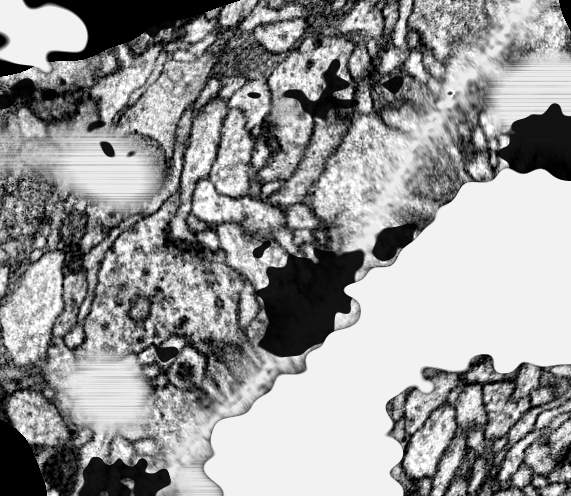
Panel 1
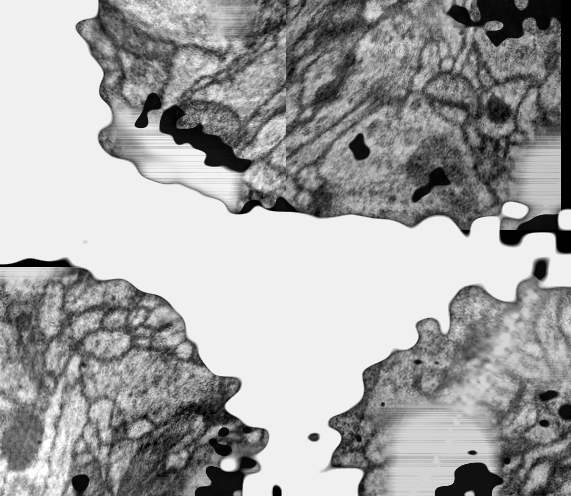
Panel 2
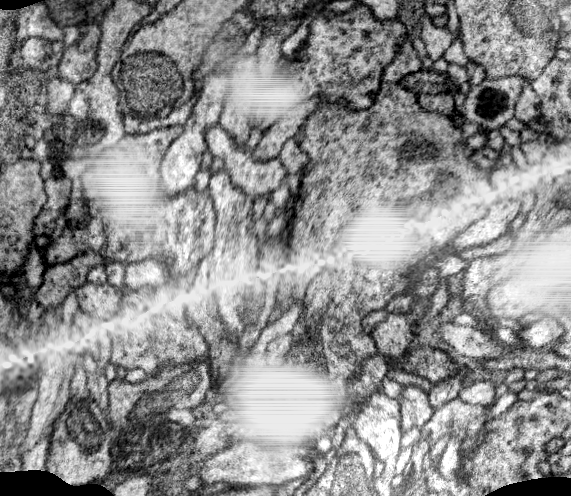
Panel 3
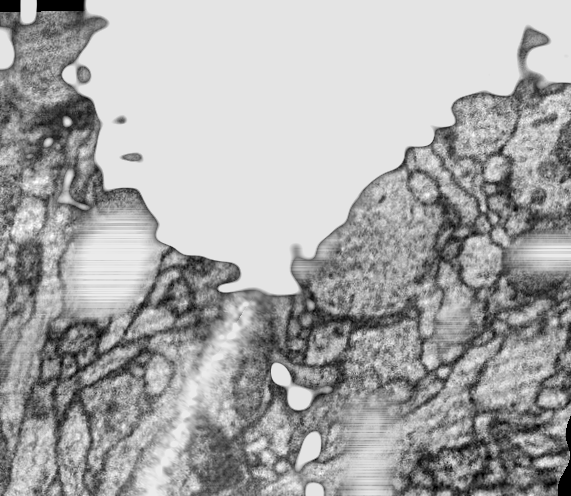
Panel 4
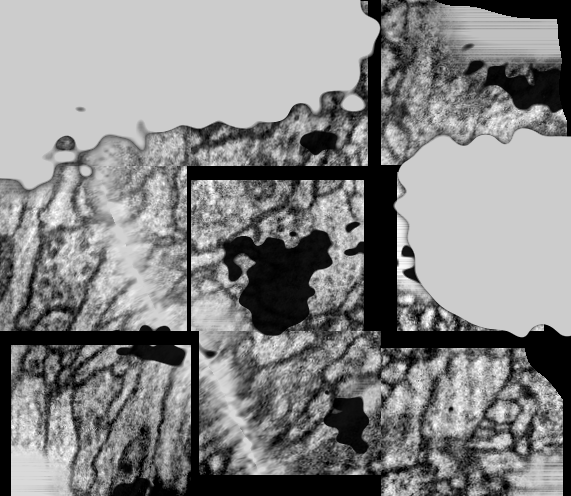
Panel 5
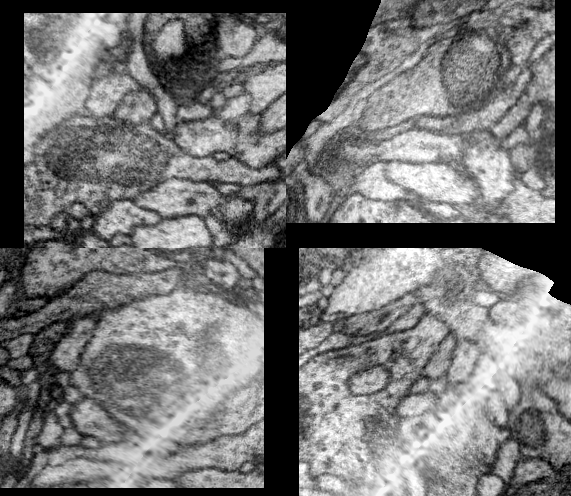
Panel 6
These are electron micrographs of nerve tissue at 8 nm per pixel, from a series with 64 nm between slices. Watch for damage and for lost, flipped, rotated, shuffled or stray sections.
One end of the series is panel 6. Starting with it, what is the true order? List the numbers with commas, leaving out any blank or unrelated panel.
6, 1, 2, 3, 4, 5

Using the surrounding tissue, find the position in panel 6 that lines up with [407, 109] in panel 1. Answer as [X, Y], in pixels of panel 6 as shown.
[61, 353]

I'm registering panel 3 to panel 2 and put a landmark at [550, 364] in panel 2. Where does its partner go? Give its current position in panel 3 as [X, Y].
[473, 331]

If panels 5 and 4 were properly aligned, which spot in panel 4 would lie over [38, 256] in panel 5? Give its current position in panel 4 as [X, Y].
[64, 266]

